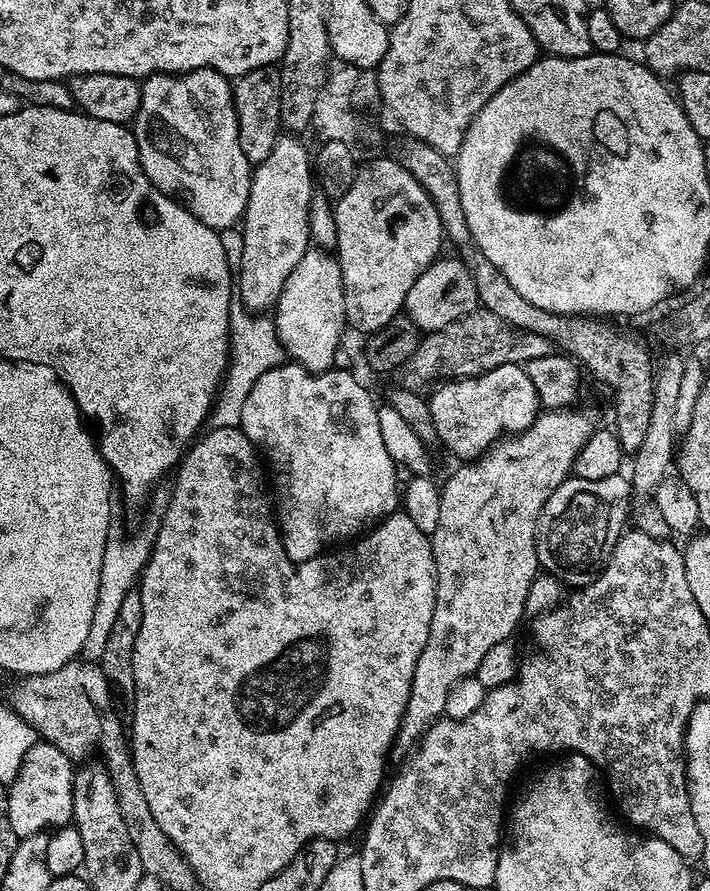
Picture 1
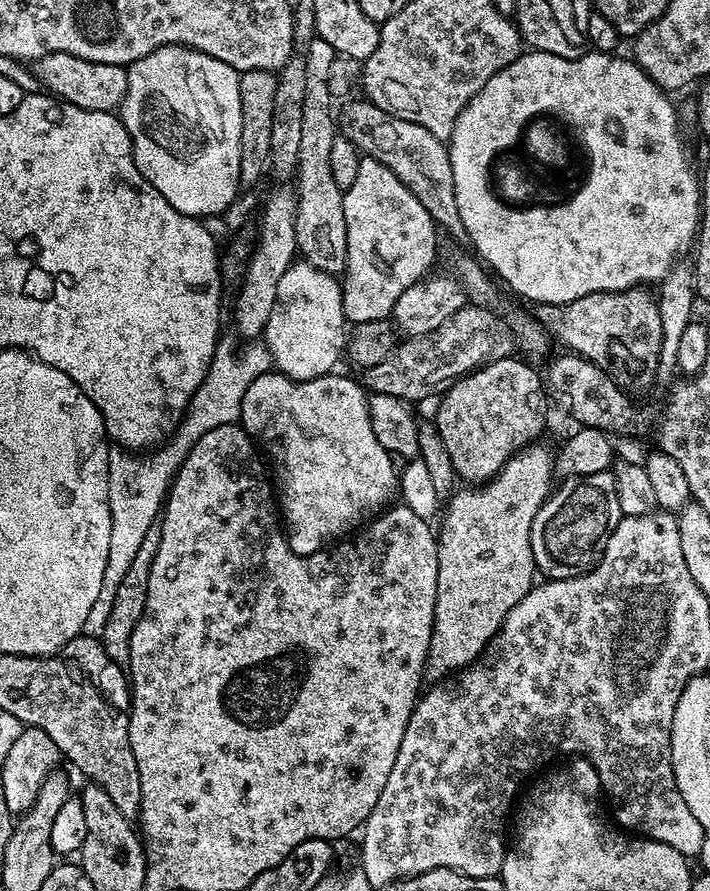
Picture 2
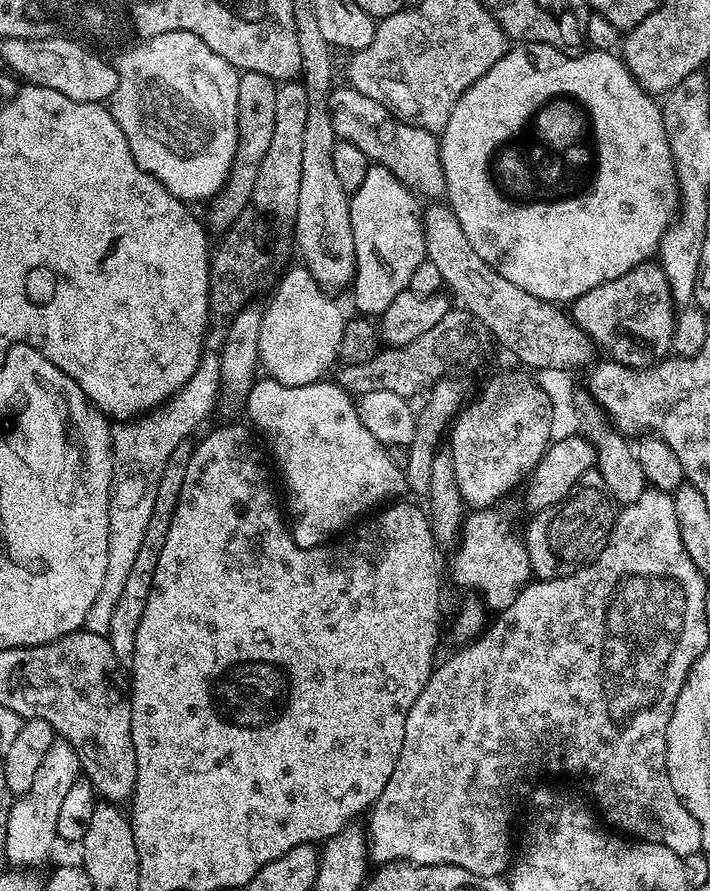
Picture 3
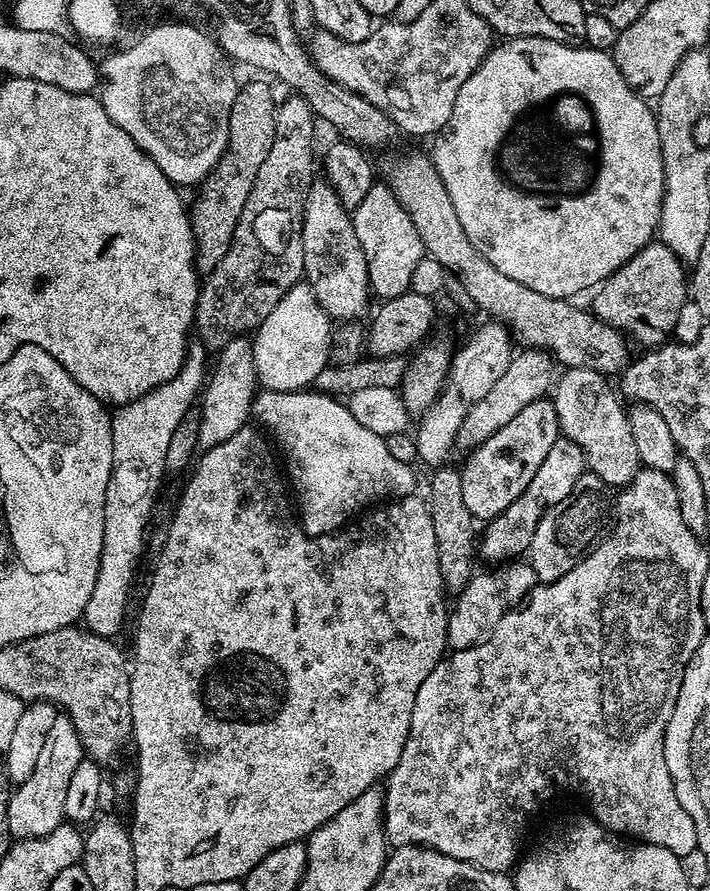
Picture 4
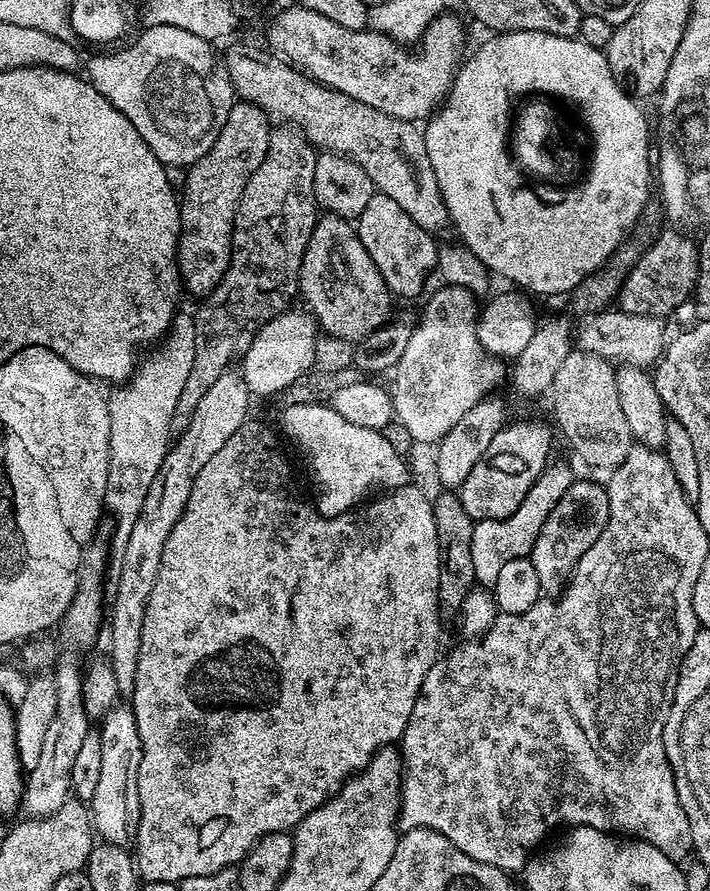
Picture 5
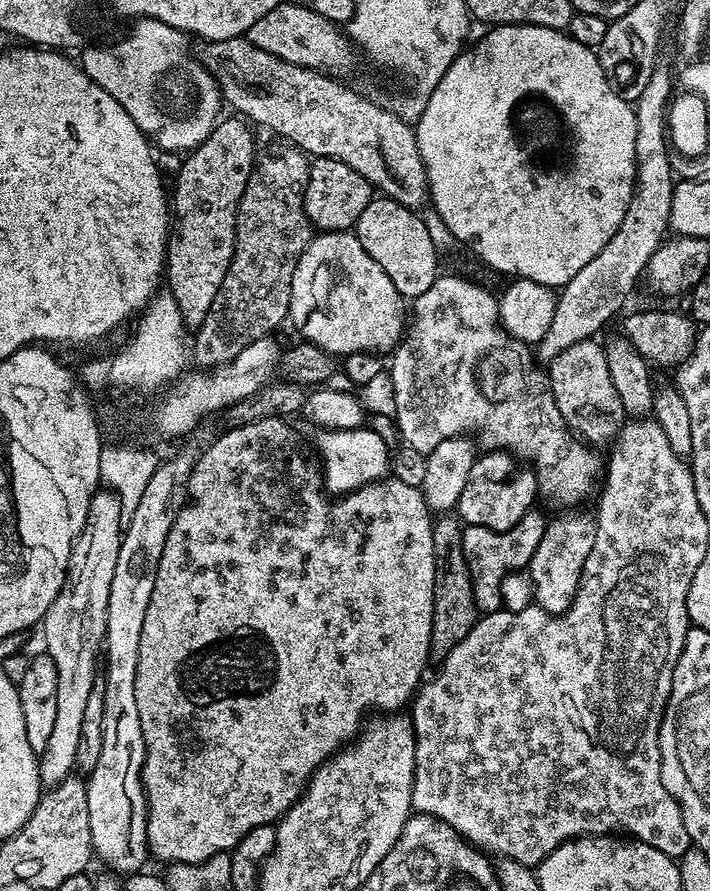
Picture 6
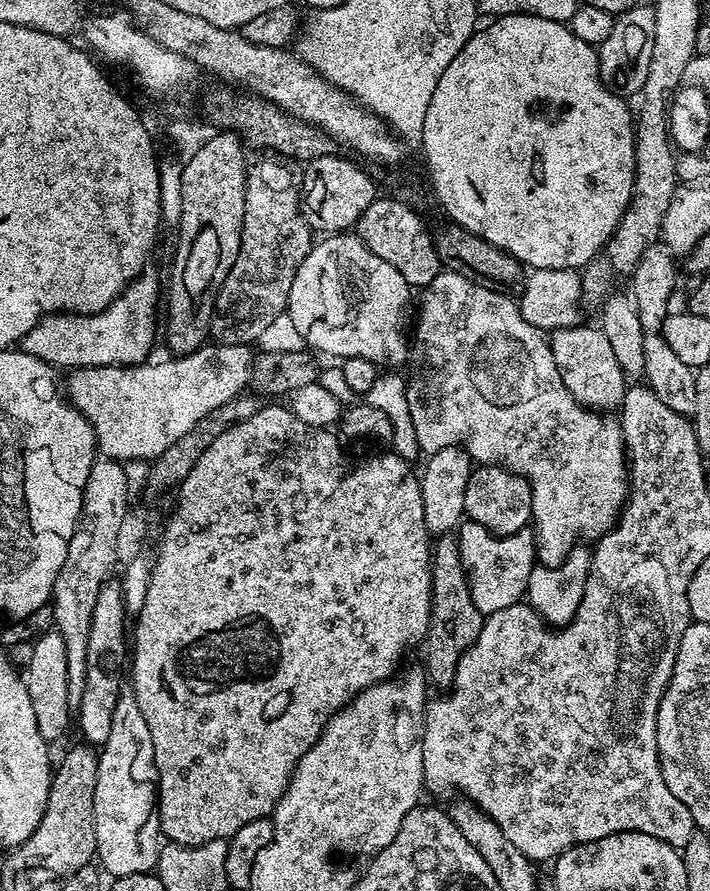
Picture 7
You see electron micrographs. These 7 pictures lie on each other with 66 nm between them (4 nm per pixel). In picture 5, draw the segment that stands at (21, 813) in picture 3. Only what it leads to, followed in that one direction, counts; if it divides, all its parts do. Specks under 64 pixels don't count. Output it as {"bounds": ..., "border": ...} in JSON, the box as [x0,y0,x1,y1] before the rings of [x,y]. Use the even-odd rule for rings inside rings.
{"bounds":[22,655,90,818],"border":[[[61,655],[54,665],[52,676],[54,686],[58,690],[58,710],[54,710],[54,719],[46,730],[46,742],[42,745],[42,755],[26,772],[24,799],[22,808],[29,817],[39,818],[52,816],[58,806],[62,806],[70,798],[72,783],[70,770],[74,767],[74,758],[78,750],[82,750],[82,742],[86,742],[86,734],[90,731],[90,717],[84,705],[84,672],[80,660],[76,656]]]}

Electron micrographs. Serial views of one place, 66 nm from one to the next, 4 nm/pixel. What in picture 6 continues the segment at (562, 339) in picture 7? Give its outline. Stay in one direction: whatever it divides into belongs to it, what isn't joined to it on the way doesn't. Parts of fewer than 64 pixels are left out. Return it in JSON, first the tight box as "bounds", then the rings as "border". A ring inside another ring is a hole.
{"bounds":[549,339,626,446],"border":[[[591,339],[574,343],[549,363],[549,391],[569,429],[589,445],[606,446],[619,435],[626,413],[610,379],[609,363],[605,356],[607,349],[597,342]]]}

